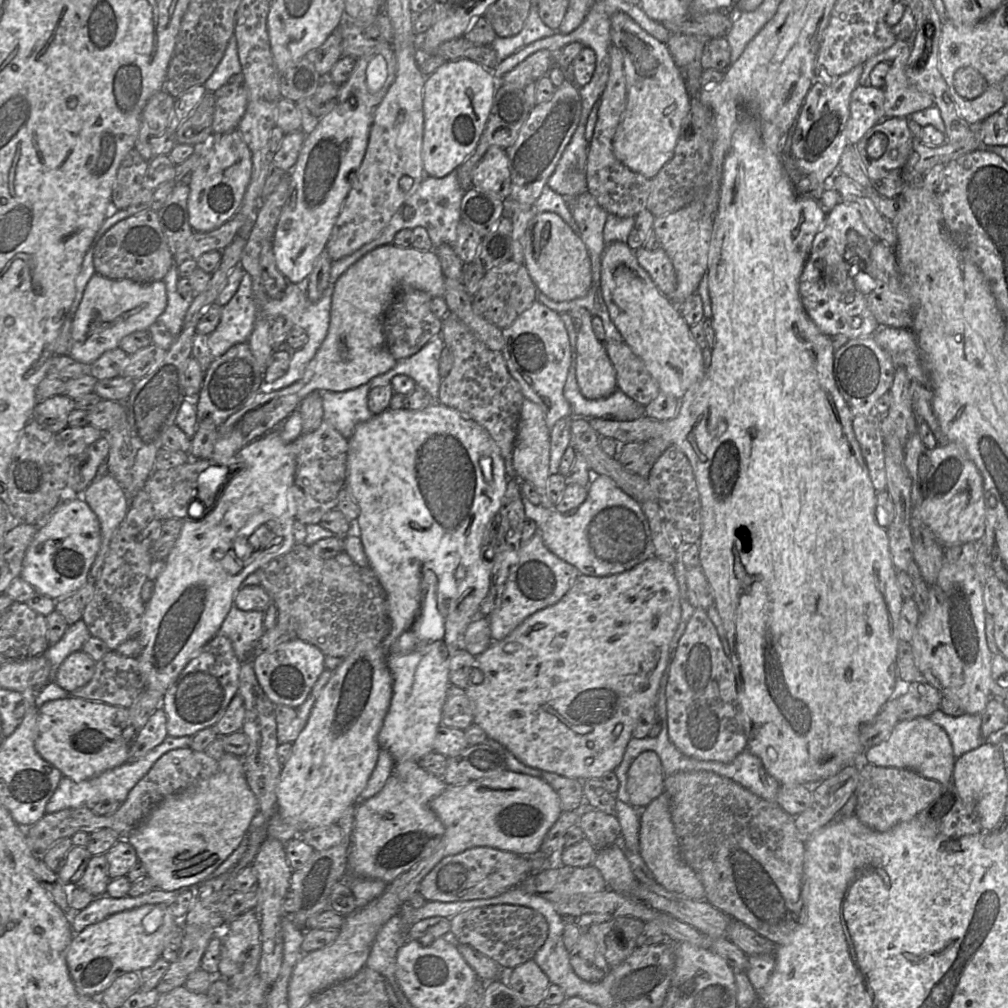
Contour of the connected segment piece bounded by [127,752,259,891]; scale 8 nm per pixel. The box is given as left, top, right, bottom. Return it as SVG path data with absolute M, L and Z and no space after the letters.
M225 753L218 760L218 771L213 776L199 781L190 788L171 795L156 805L147 817L138 824L132 832L127 836L127 840L134 847L138 860L144 866L147 875L153 878L157 888L164 891L172 891L180 888L188 888L199 885L208 877L222 862L224 862L230 854L240 845L244 835L246 834L253 817L259 812L258 800L248 785L245 771L244 758L232 753Z

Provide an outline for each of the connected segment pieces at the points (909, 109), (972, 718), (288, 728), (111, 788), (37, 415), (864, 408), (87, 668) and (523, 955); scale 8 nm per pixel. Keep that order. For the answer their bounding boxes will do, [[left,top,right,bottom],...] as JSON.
[[882,47,934,118],[928,708,986,758],[277,656,343,744],[46,735,193,813],[32,395,75,434],[834,337,895,417],[55,650,96,693],[451,905,548,970]]

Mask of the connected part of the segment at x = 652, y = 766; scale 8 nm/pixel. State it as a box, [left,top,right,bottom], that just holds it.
[627,751,664,808]

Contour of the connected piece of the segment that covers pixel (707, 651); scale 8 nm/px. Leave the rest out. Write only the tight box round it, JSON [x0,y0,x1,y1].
[665,609,747,763]

